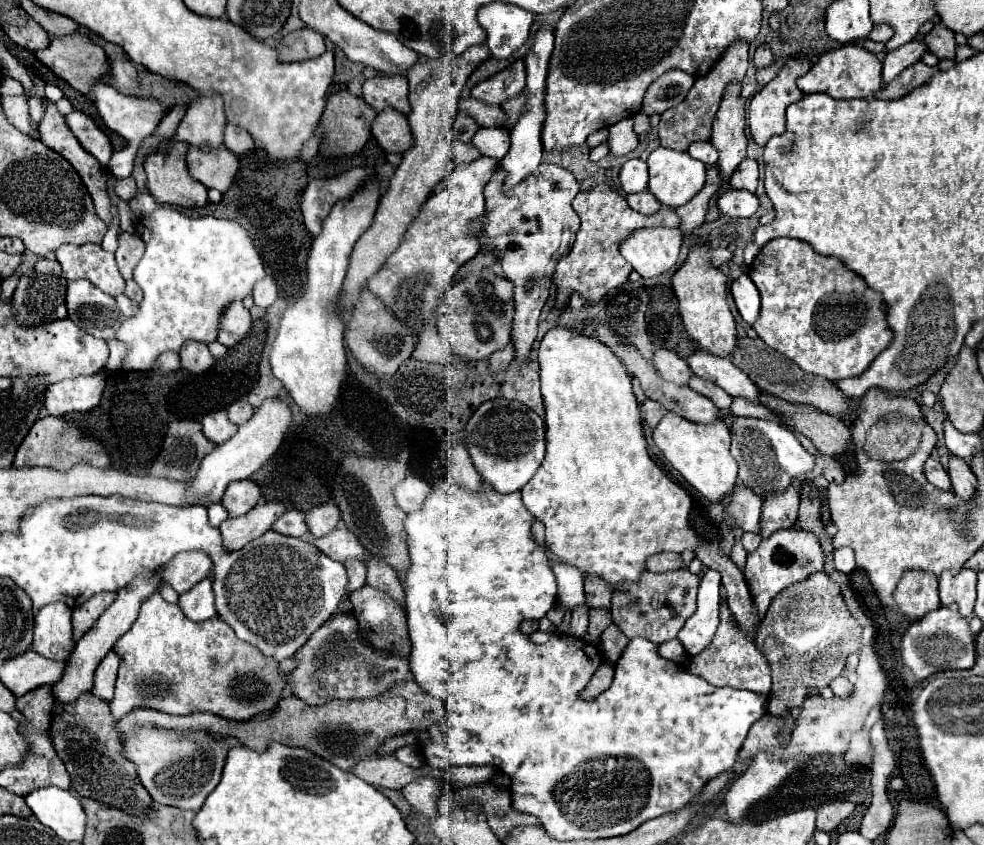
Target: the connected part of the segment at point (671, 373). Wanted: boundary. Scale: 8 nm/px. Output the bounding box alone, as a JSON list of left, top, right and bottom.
[653,349,693,385]

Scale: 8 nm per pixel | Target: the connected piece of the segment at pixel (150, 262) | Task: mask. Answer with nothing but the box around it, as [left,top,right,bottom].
[117,205,265,371]

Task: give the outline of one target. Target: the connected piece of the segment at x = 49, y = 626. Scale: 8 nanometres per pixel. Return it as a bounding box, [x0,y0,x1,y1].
[31,601,75,661]

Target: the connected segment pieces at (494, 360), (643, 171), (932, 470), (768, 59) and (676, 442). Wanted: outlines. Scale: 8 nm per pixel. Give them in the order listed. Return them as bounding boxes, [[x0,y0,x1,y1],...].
[[489,341,515,371],[621,159,649,193],[925,459,951,491],[753,45,773,69],[653,413,739,503]]

